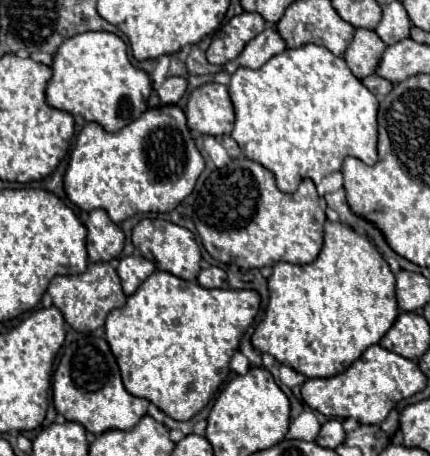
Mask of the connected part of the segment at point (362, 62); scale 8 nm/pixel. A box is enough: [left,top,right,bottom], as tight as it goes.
[345,28,385,80]

